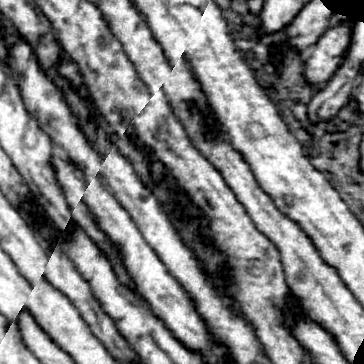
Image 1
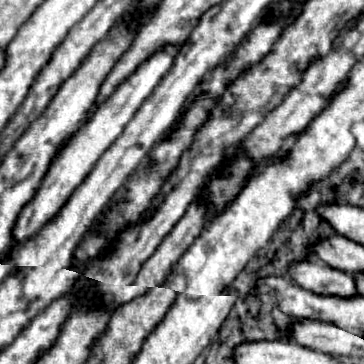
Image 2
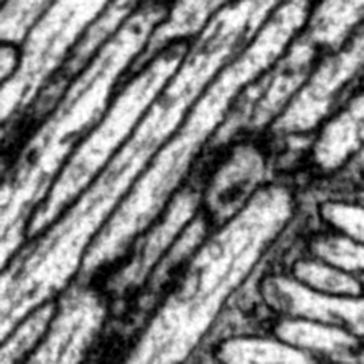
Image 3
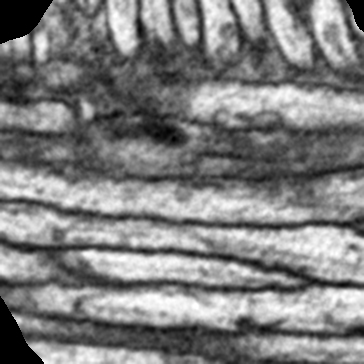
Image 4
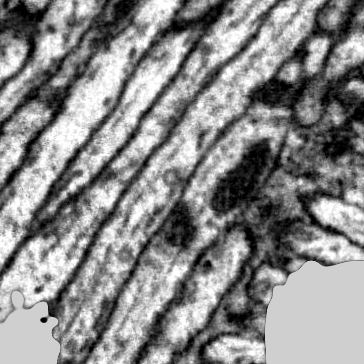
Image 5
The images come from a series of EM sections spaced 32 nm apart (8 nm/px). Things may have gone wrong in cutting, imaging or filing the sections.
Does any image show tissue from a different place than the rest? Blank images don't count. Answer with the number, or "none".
none

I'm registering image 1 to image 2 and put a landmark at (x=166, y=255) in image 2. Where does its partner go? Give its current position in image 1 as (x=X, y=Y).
(x=256, y=202)

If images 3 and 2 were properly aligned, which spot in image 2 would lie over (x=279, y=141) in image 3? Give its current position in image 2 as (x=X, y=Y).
(x=270, y=139)

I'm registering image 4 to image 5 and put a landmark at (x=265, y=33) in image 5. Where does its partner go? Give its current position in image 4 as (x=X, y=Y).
(x=12, y=193)

